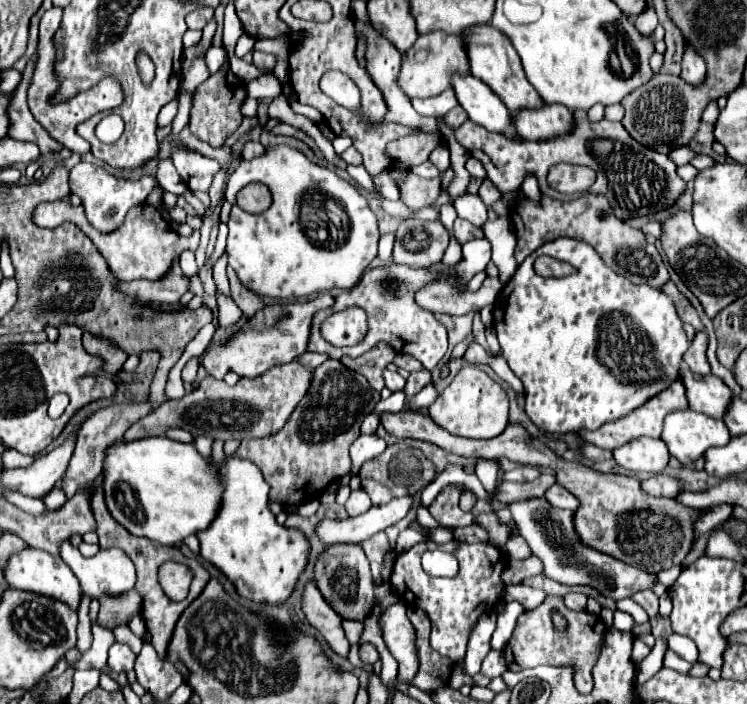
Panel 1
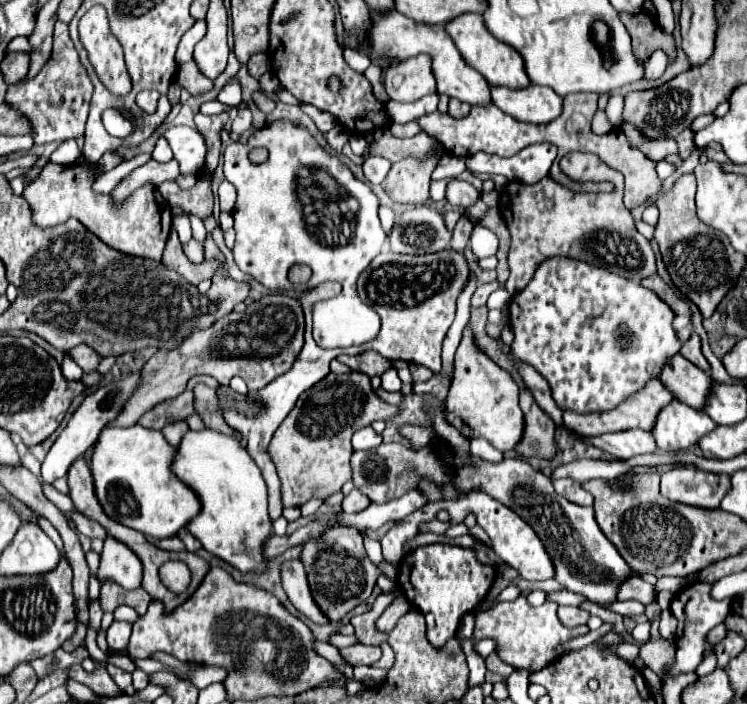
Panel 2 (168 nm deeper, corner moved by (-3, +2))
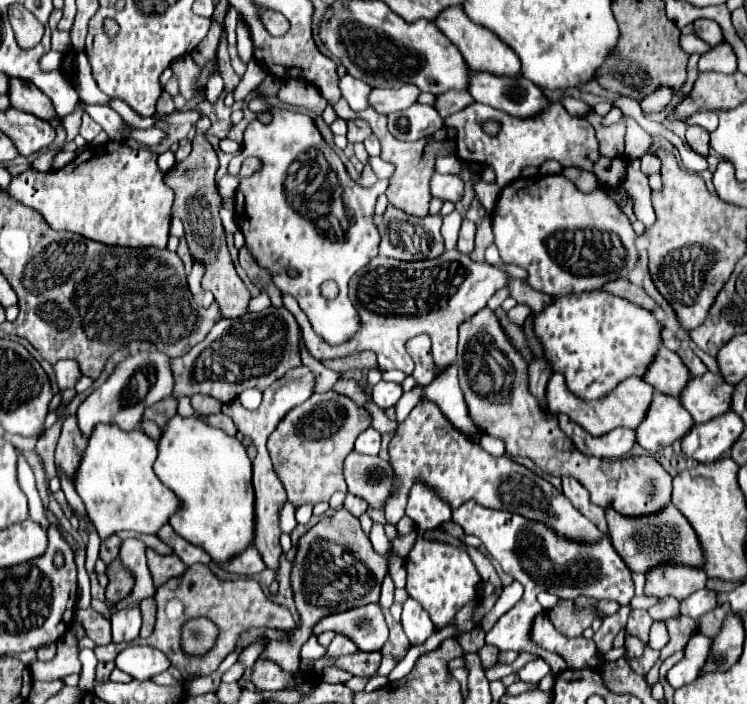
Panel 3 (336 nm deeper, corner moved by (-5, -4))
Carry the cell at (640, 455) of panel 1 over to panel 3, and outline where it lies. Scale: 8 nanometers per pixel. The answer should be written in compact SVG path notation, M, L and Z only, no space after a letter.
M557 415L557 417L559 417L559 425L561 425L563 433L569 435L569 439L575 443L575 447L585 455L593 455L593 457L601 457L601 459L621 459L635 445L633 429L615 427L613 431L609 431L601 437L593 437L583 427L577 427L577 423L573 423L567 415Z

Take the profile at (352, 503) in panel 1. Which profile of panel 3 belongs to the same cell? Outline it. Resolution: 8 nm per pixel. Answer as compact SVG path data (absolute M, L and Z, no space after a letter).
M347 493L347 497L345 497L345 509L351 511L355 517L359 517L361 513L365 513L367 507L369 507L369 505L367 505L361 497L357 497L357 495L353 495L353 493Z

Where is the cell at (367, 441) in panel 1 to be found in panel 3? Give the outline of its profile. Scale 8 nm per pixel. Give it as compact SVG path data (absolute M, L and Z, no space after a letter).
M373 427L365 429L357 441L355 441L355 451L357 453L365 453L365 455L377 455L381 447L381 433L375 431Z

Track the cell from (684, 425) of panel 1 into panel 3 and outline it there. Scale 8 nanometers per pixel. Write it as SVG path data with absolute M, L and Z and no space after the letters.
M655 391L645 419L635 429L635 437L637 443L653 455L673 441L679 441L689 427L693 427L693 419L689 419L681 403L671 395Z

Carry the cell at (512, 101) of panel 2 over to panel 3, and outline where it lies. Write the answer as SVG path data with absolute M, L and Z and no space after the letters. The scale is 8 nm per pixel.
M469 69L467 91L477 103L507 111L509 115L517 117L541 113L549 105L543 91L523 75L499 77L487 71Z

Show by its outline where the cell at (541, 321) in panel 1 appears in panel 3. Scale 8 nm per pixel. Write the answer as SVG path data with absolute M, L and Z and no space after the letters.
M599 289L557 297L549 309L535 313L535 333L543 343L543 355L549 357L553 371L561 371L567 379L567 387L585 401L599 399L629 375L641 377L645 373L645 365L653 361L653 355L661 347L661 323L653 313Z

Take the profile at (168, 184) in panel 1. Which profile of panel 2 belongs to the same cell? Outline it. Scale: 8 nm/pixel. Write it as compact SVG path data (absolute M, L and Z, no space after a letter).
M159 137L157 145L155 145L155 151L153 151L153 159L159 161L159 163L169 163L173 159L173 153L171 153L171 147L167 145L167 141L163 137Z

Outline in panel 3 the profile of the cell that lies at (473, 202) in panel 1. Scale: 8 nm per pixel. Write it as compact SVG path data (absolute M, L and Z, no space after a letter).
M433 173L431 177L431 195L443 201L459 201L463 195L463 181L457 175L441 175Z

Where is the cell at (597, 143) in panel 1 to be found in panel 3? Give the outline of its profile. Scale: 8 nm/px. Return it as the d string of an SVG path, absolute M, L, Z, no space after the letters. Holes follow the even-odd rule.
M471 103L457 115L451 115L449 119L445 119L445 125L457 129L459 159L465 163L491 165L497 173L495 183L501 189L513 179L519 179L523 167L540 166L545 161L553 159L553 161L559 161L561 167L579 167L579 169L595 173L599 179L599 189L603 189L607 195L611 195L611 191L617 191L617 189L623 191L623 183L627 175L625 161L617 157L617 159L611 159L609 163L607 157L601 157L597 151L597 137L591 123L587 119L569 115L559 103L551 103L541 113L527 119L507 115L505 111L497 111L481 103ZM485 119L501 121L501 133L497 137L489 137L483 133L481 123Z

